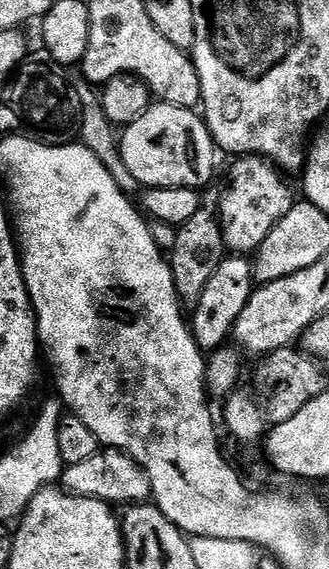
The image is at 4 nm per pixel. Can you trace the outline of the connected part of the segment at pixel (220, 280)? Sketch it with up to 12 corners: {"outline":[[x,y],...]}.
{"outline":[[223,257],[188,314],[203,352],[231,341],[256,283],[249,257]]}

